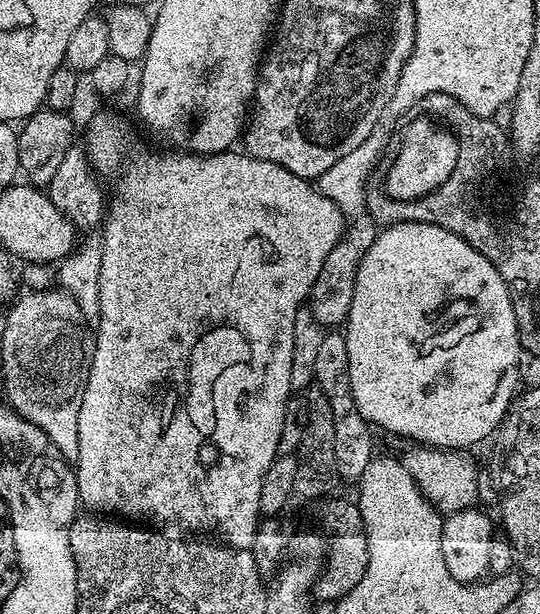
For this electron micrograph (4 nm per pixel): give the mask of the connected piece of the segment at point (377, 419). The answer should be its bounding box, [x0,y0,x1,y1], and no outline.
[345,223,521,449]

